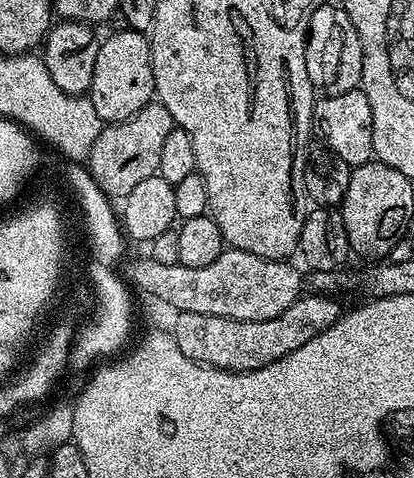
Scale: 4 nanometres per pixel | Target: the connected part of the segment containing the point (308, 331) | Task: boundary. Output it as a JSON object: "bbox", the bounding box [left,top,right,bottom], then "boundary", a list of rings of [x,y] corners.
{"bbox":[172,293,339,371],"boundary":[[[321,293],[303,294],[280,317],[272,317],[268,321],[236,321],[228,317],[208,317],[208,313],[177,312],[173,317],[172,334],[176,345],[180,345],[180,353],[197,363],[207,363],[209,367],[219,367],[221,371],[255,371],[277,359],[283,359],[289,351],[300,349],[304,341],[312,341],[324,329],[338,320],[339,300]]]}

